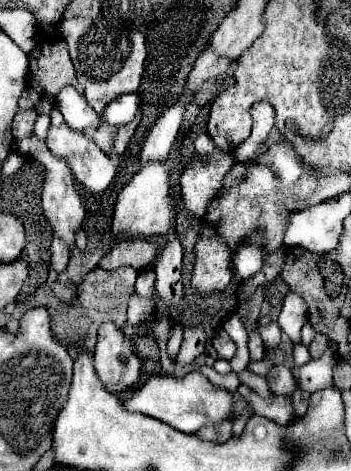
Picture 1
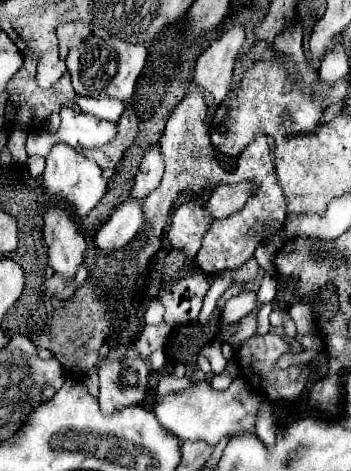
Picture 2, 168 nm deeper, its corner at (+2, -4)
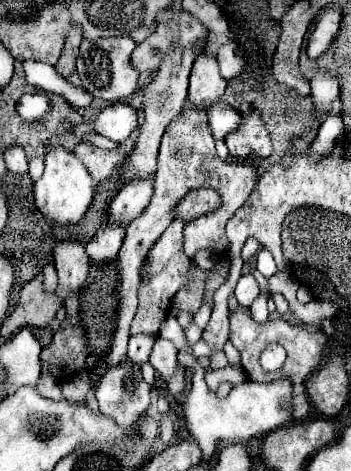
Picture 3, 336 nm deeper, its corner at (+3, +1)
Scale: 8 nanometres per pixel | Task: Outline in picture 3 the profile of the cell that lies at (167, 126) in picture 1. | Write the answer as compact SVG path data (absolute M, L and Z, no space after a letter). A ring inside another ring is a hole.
M146 176L140 180L134 180L126 184L108 204L108 222L118 226L128 226L134 218L142 214L142 210L148 206L152 192L154 192L154 176Z

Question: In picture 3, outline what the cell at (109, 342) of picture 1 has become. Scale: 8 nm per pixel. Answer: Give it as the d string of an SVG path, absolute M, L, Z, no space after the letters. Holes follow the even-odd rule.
M122 362L100 378L96 400L100 414L128 430L150 406L150 386L142 380L140 366Z

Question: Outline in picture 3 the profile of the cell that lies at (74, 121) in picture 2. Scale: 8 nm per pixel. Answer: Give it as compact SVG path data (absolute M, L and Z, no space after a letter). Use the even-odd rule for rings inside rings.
M114 102L92 122L94 132L114 142L124 142L138 126L138 110L124 102Z

